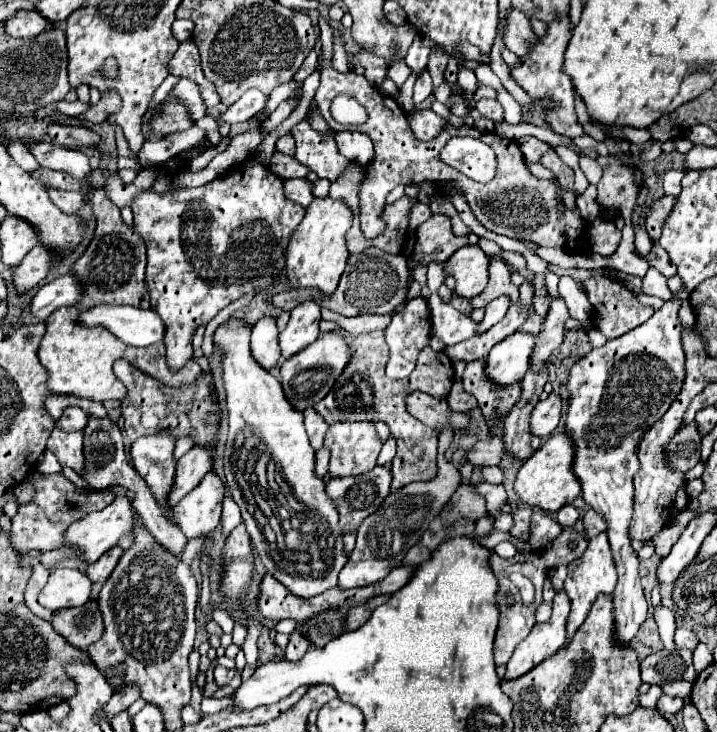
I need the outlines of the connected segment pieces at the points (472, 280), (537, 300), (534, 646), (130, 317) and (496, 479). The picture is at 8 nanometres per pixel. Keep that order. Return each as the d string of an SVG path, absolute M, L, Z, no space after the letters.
M478 245L460 247L446 263L446 273L456 279L456 293L476 297L488 285L490 257Z
M536 285L536 295L534 295L534 311L540 315L540 317L546 317L548 315L548 309L550 309L550 297L548 297L548 291L546 287L542 285Z
M556 591L554 595L554 611L546 623L536 623L530 635L516 647L514 655L508 661L508 669L504 679L516 679L544 661L548 655L554 655L566 643L566 623L572 603L566 591Z
M96 305L80 315L84 325L104 325L132 347L148 347L164 339L166 325L152 309L130 305Z
M484 467L482 473L488 483L502 483L504 481L504 471L500 467Z

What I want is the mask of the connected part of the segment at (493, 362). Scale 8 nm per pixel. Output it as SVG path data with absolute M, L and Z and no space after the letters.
M514 331L512 335L508 335L490 349L488 377L500 385L522 381L530 365L532 349L534 349L534 335L526 331Z

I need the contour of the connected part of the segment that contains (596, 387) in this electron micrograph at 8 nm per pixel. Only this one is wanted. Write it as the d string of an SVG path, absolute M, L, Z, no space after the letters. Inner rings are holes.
M674 295L646 323L578 359L568 379L570 409L566 431L576 443L574 473L582 483L584 501L604 517L608 527L606 533L618 569L618 585L614 589L616 637L622 643L630 643L648 611L638 575L640 561L630 537L630 521L634 515L632 479L638 471L638 443L642 435L676 401L686 377L686 355L678 317L680 307L682 299ZM602 433L606 433L606 437L602 437Z

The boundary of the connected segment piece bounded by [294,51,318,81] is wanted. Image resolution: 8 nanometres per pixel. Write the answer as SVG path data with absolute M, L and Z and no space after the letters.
M312 51L310 57L304 61L304 65L300 67L300 71L298 71L298 75L294 79L296 81L304 81L308 75L312 75L316 71L316 67L318 67L318 55L316 55L316 51Z

